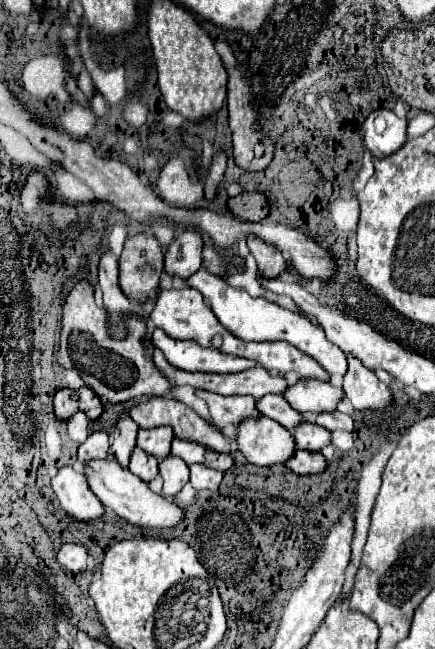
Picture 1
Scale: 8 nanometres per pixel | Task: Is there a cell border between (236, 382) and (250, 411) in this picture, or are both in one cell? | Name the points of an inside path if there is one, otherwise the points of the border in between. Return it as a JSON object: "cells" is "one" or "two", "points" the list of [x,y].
{"cells":"two","points":[[196,390],[204,389],[213,393],[220,393],[221,395],[226,396],[250,395],[251,397],[254,397],[256,400]]}

